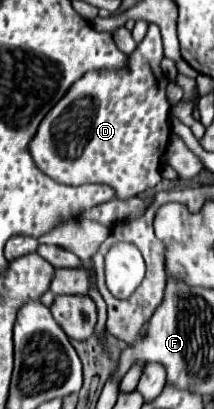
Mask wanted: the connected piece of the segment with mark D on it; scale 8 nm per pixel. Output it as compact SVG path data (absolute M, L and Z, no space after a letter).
M150 23L146 37L136 49L128 55L130 65L126 69L102 69L86 73L80 77L68 93L48 111L42 119L36 137L30 143L30 153L48 177L64 185L82 185L82 183L104 183L116 191L118 199L132 199L162 181L160 175L160 155L166 151L170 137L170 103L166 97L168 77L160 69L164 57L162 37L158 25Z

